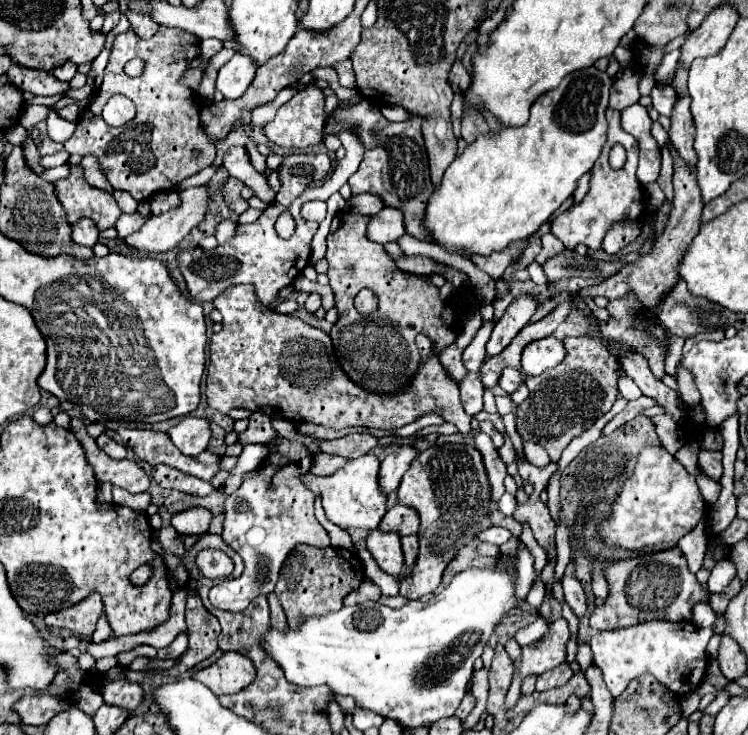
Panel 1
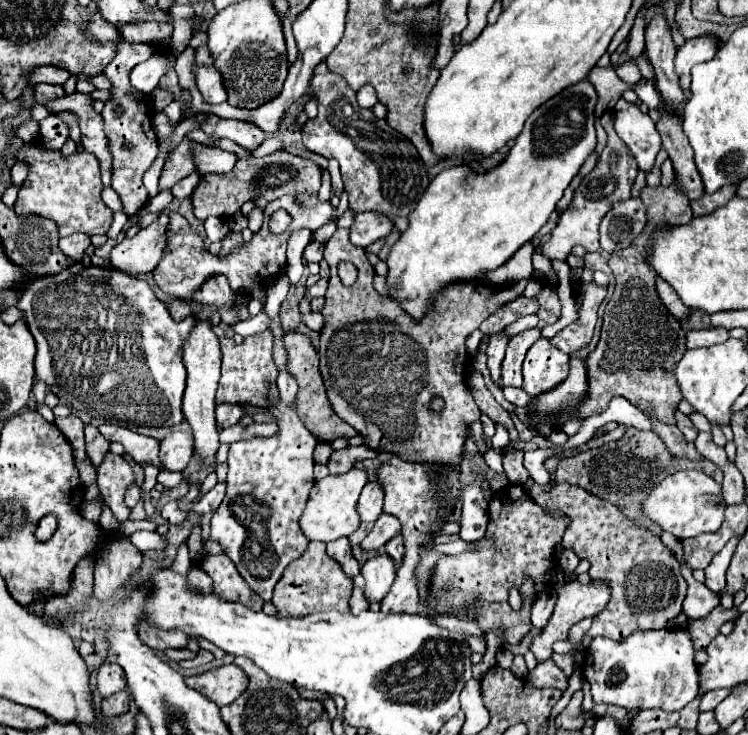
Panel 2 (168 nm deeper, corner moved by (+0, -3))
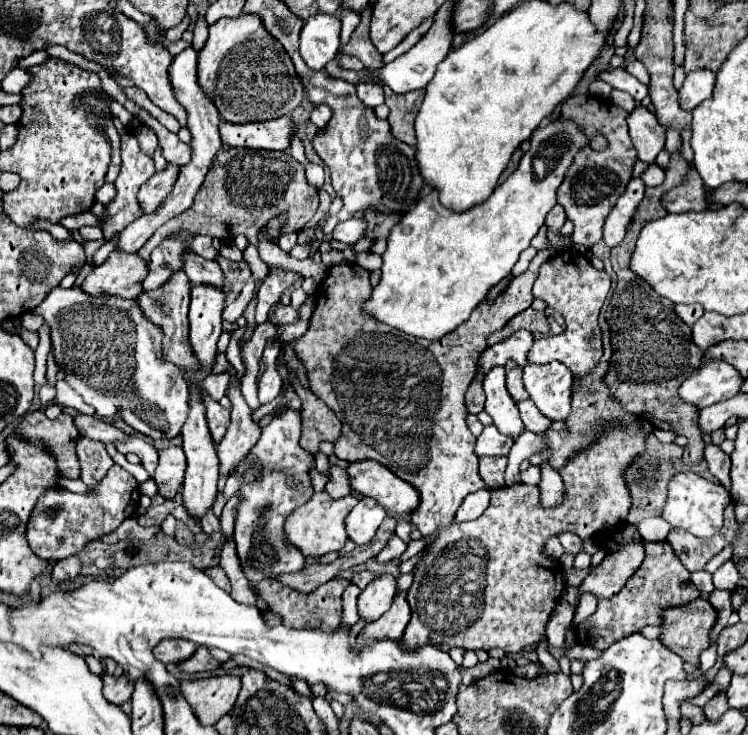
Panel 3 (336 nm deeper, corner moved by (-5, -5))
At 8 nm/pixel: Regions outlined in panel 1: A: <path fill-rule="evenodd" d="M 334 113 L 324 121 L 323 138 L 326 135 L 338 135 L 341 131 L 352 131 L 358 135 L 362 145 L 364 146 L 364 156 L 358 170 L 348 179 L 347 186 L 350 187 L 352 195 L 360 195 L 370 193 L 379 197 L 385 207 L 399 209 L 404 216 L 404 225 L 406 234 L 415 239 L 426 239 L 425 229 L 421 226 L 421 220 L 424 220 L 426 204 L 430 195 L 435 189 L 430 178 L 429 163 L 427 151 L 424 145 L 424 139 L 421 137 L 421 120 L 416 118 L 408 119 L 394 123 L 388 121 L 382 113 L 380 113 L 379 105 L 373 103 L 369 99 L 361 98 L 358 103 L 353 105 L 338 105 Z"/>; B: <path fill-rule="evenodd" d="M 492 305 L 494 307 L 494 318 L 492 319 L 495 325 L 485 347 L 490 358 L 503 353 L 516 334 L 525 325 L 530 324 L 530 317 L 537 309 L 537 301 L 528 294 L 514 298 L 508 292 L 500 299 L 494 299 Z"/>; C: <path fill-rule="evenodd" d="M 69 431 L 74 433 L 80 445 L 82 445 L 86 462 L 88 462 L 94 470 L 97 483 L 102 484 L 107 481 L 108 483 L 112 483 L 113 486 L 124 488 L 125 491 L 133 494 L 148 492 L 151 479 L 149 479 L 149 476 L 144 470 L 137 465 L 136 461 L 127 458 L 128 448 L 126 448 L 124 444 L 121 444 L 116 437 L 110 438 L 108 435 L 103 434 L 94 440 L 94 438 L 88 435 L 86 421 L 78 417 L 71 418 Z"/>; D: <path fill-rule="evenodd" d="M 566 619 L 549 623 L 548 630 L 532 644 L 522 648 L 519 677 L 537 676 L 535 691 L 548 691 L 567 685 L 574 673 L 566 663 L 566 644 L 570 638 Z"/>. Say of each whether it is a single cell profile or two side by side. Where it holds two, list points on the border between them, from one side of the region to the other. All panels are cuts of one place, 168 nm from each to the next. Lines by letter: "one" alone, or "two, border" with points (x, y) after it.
A: one
B: two, border (515, 298), (504, 311), (496, 323)
C: two, border (95, 440), (97, 446), (108, 457), (115, 459), (126, 458)
D: two, border (565, 662), (558, 664), (554, 668), (545, 669), (536, 675)

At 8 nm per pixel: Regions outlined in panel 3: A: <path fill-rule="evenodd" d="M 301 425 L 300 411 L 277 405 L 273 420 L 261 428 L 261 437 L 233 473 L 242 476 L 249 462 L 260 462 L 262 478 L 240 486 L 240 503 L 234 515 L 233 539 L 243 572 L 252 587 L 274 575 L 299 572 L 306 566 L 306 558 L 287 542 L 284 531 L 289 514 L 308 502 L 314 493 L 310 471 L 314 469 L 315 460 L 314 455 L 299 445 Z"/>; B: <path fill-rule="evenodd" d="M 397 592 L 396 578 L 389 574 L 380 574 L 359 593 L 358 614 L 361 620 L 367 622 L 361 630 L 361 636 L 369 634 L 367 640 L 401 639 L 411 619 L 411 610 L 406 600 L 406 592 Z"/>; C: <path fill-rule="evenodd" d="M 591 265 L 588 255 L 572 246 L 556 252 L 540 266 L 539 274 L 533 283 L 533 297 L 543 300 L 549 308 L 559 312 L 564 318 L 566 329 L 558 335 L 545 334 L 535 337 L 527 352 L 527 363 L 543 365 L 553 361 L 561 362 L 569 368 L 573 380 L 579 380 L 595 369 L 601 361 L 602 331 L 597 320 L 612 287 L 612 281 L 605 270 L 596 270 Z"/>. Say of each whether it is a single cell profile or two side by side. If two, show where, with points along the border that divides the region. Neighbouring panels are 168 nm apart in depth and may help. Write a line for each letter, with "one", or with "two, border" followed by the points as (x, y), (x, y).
A: one
B: two, border (396, 592), (390, 608), (375, 620), (367, 623)
C: one

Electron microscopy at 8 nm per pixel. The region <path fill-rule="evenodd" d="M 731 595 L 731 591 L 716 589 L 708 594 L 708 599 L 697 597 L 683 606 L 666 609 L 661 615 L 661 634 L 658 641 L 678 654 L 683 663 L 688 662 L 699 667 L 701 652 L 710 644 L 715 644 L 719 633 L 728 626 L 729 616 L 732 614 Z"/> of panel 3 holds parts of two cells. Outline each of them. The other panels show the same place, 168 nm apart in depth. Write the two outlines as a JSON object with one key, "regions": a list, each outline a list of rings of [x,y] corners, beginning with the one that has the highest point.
{"regions":[[[[716,589],[708,594],[708,601],[711,606],[715,607],[717,611],[717,618],[713,629],[711,629],[710,644],[715,644],[719,633],[721,633],[726,626],[728,626],[729,616],[732,614],[732,604],[731,604],[732,592],[728,590]]],[[[694,598],[693,601],[683,606],[674,606],[666,609],[661,615],[661,634],[658,641],[669,650],[678,654],[683,663],[700,666],[699,655],[710,645],[709,633],[717,618],[715,607],[711,606],[708,599]]]]}

